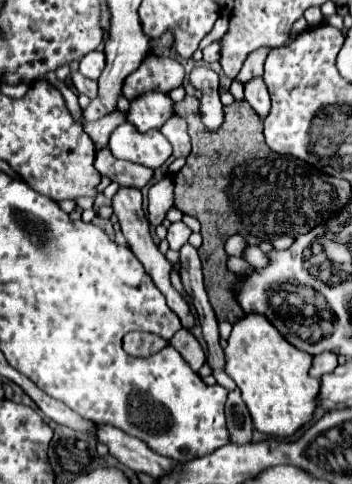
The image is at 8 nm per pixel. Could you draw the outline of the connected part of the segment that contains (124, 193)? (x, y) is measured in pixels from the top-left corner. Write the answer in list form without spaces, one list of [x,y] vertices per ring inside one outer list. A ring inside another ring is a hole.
[[[120,187],[118,193],[112,197],[112,209],[114,209],[114,215],[118,217],[118,223],[120,223],[120,227],[122,227],[122,233],[124,233],[124,237],[126,237],[126,241],[128,241],[132,253],[134,253],[134,255],[138,257],[138,261],[144,265],[144,269],[146,269],[146,273],[152,277],[154,285],[164,293],[164,297],[166,297],[166,301],[168,301],[168,307],[180,317],[182,325],[184,325],[186,329],[192,329],[194,317],[192,317],[192,313],[190,313],[190,309],[188,309],[188,303],[182,299],[182,295],[180,295],[180,293],[172,287],[172,283],[170,283],[170,263],[168,263],[168,259],[158,251],[158,247],[154,245],[154,241],[152,241],[152,237],[150,237],[150,231],[148,231],[150,225],[148,225],[148,219],[146,219],[146,215],[144,215],[144,211],[142,211],[142,193],[140,193],[140,189],[136,189],[136,187]]]

